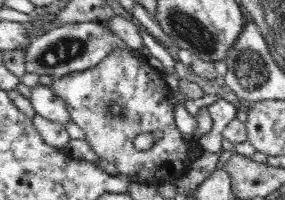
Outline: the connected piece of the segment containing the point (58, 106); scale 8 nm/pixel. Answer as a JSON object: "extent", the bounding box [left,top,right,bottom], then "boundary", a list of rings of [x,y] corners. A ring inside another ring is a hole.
{"extent":[30,84,71,126],"boundary":[[[36,84],[30,89],[31,91],[31,105],[35,110],[35,113],[39,113],[49,119],[49,121],[55,121],[65,126],[67,123],[71,123],[71,114],[67,110],[67,104],[61,96],[55,94],[55,90],[51,86],[45,86],[42,84]]]}

